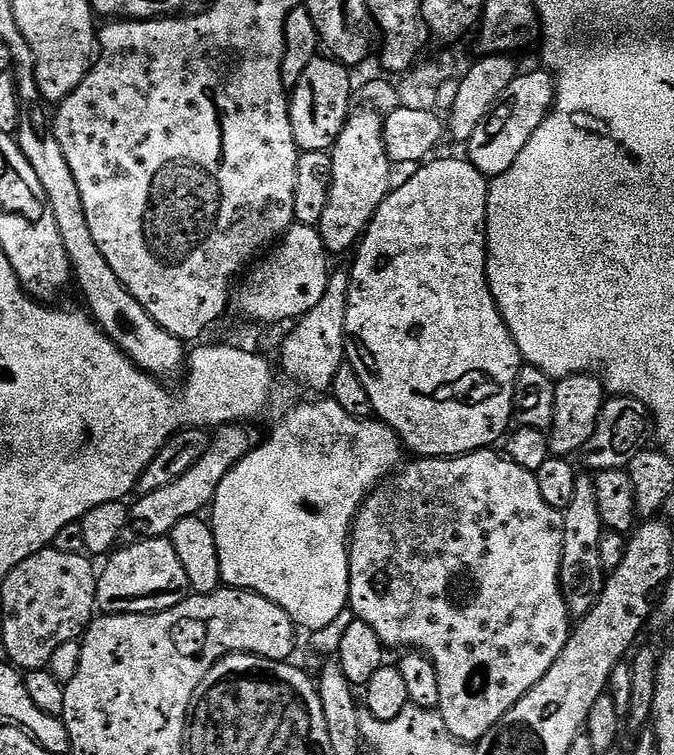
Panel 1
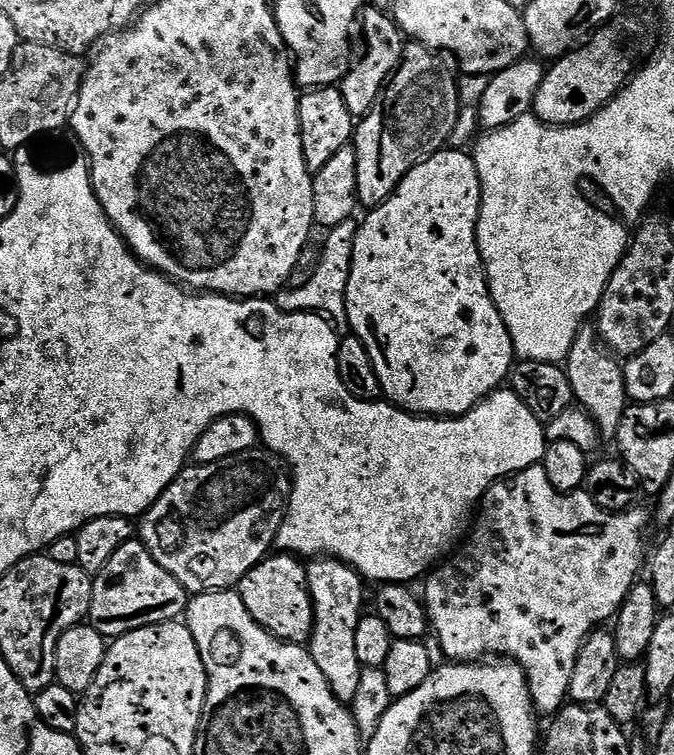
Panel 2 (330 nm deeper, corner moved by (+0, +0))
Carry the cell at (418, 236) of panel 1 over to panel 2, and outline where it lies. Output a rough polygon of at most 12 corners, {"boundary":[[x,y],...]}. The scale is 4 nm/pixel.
{"boundary":[[435,152],[360,220],[346,314],[391,403],[464,416],[517,359]]}

